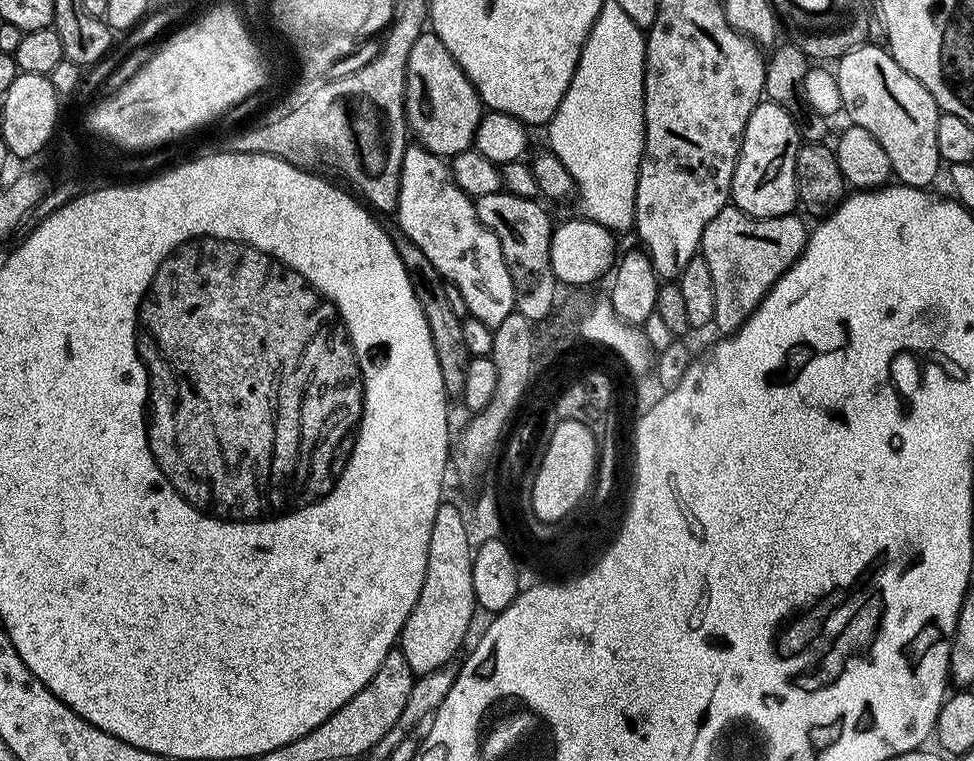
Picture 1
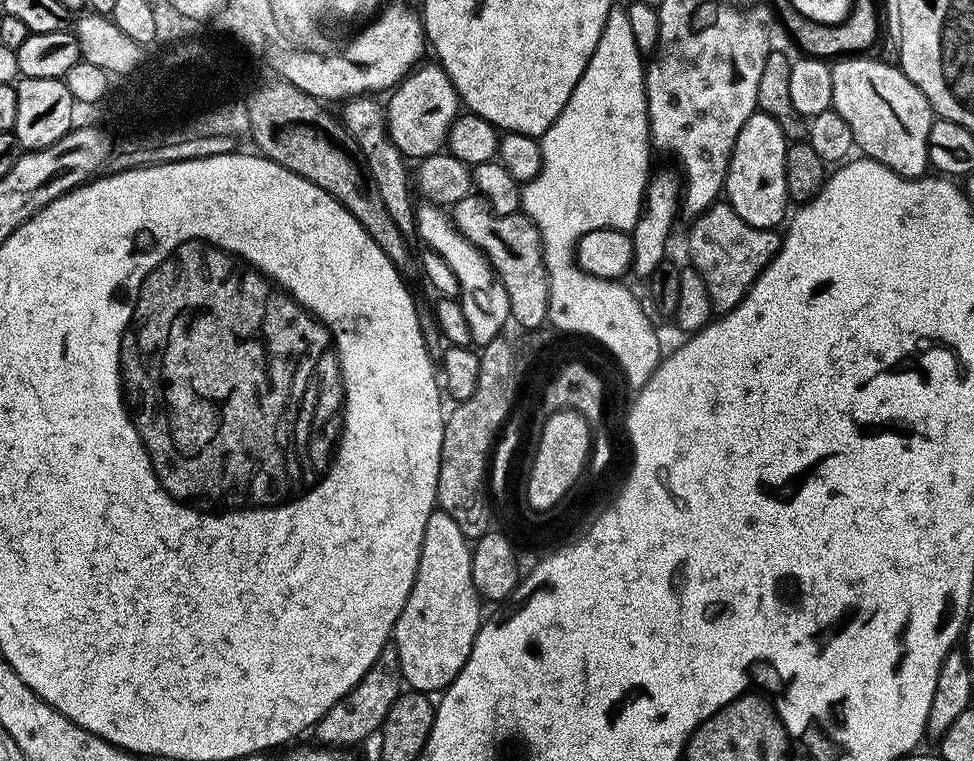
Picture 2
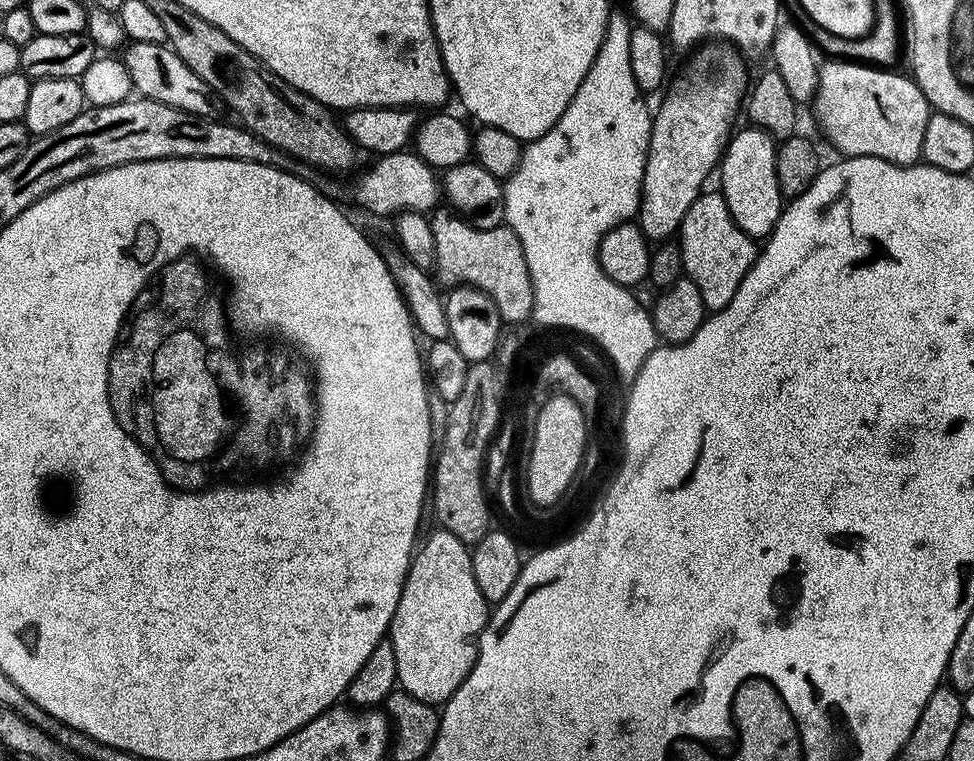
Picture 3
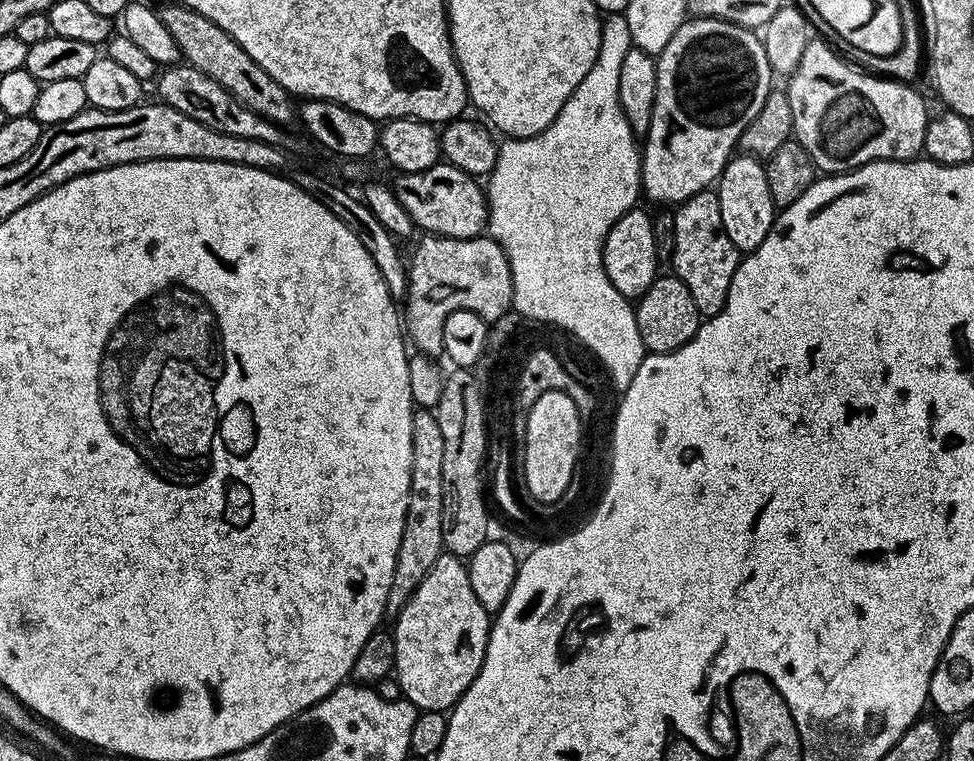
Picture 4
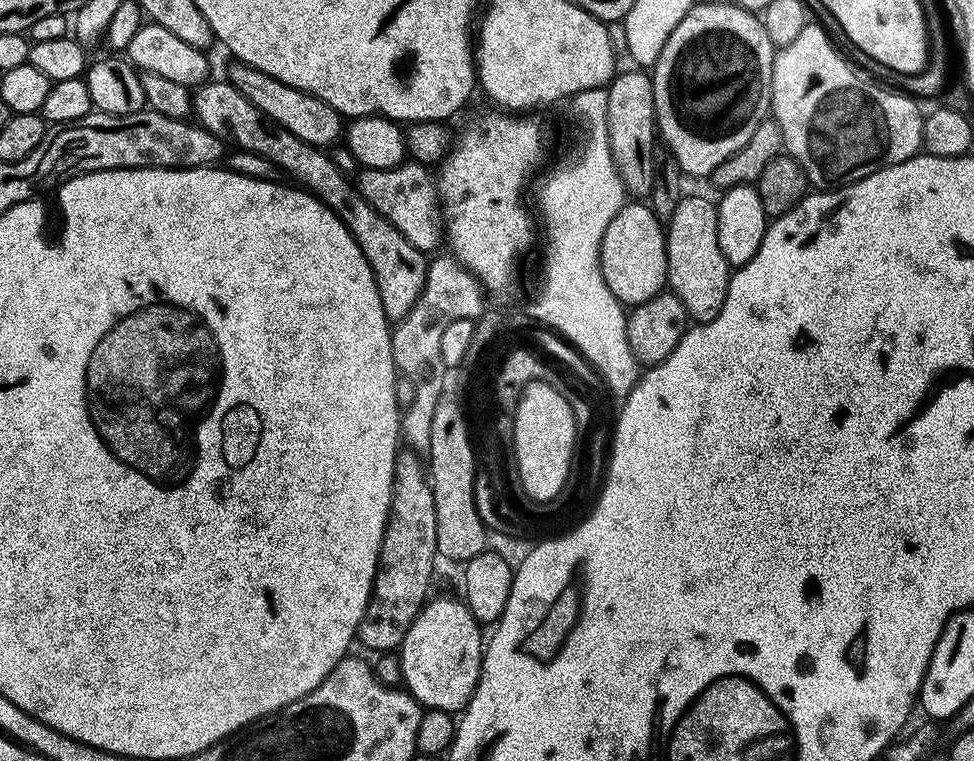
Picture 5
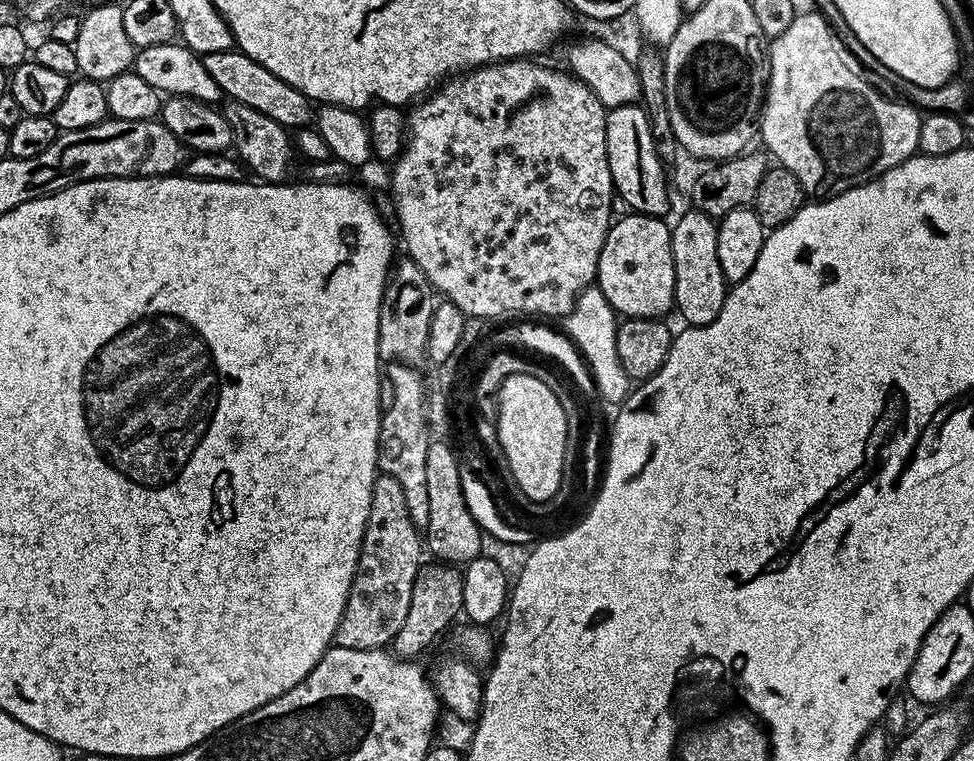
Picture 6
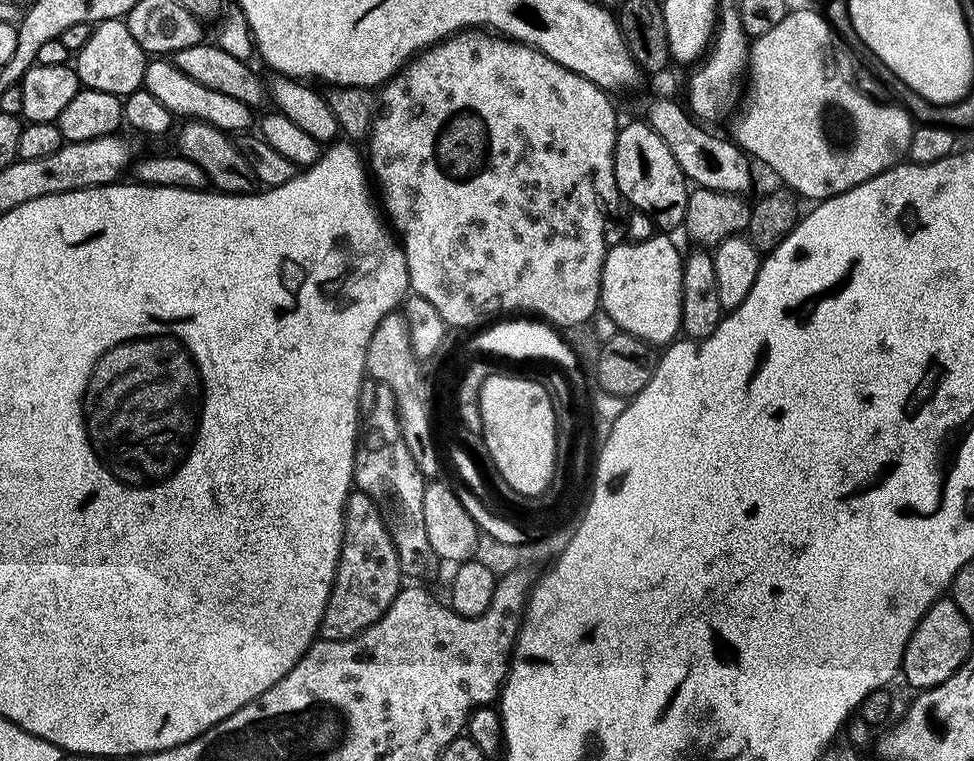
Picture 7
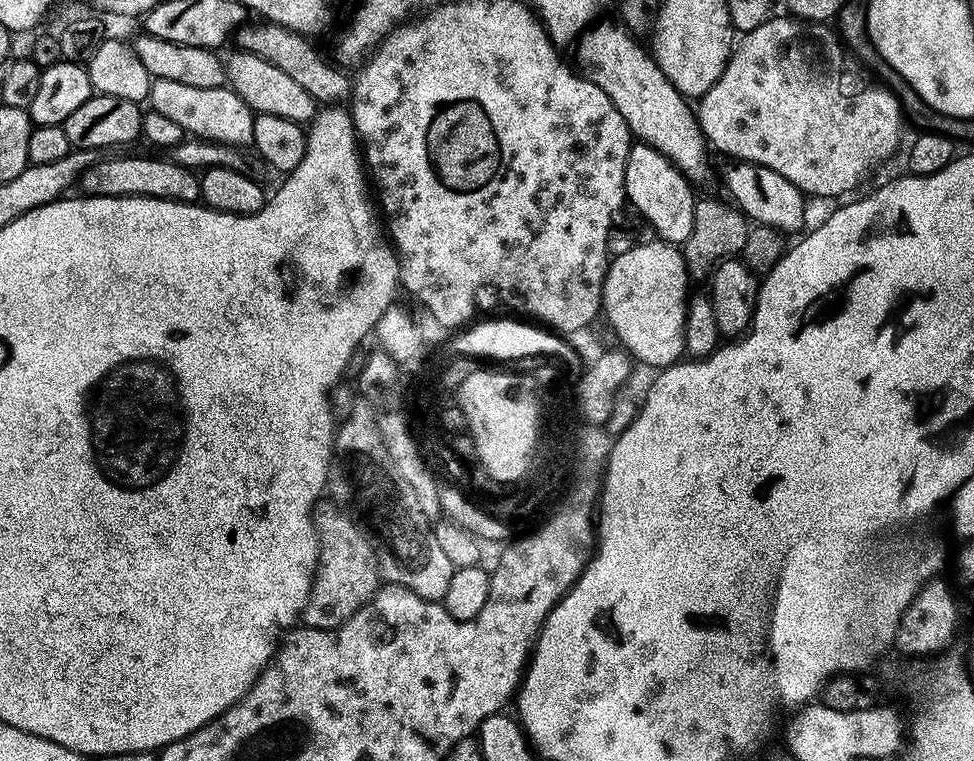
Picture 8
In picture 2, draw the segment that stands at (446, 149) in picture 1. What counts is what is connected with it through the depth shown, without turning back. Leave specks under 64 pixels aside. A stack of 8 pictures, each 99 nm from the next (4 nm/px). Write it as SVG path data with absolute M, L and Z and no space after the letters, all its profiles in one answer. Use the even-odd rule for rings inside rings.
M421 63L412 69L395 88L391 89L386 100L388 133L405 158L419 162L441 151L448 143L448 132L456 117L461 115L460 96L454 90L454 82L439 63Z

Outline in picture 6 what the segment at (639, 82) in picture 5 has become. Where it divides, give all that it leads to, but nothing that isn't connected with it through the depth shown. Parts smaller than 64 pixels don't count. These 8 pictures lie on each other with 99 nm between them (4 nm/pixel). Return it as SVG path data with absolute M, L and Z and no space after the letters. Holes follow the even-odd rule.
M639 103L627 104L608 112L606 126L606 154L610 162L612 186L617 197L629 204L633 213L641 216L667 217L668 180L664 177L666 165L655 152L654 138L648 115Z

